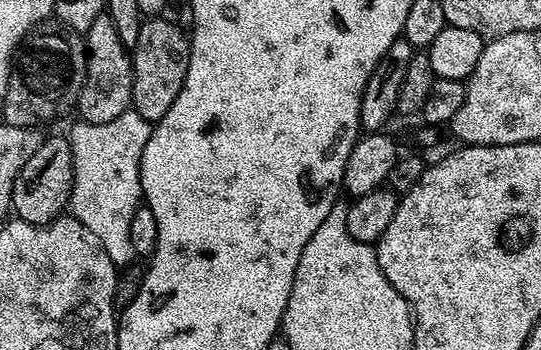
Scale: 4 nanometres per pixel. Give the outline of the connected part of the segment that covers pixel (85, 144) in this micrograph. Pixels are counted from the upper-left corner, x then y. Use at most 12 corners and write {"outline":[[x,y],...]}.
{"outline":[[77,121],[69,211],[118,268],[136,258],[151,121]]}

